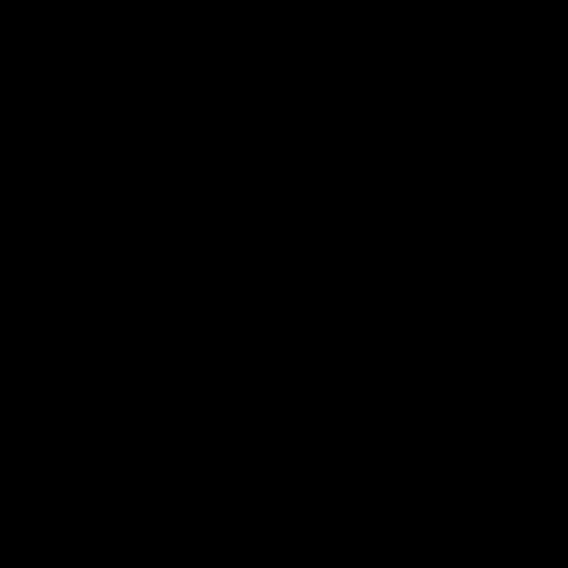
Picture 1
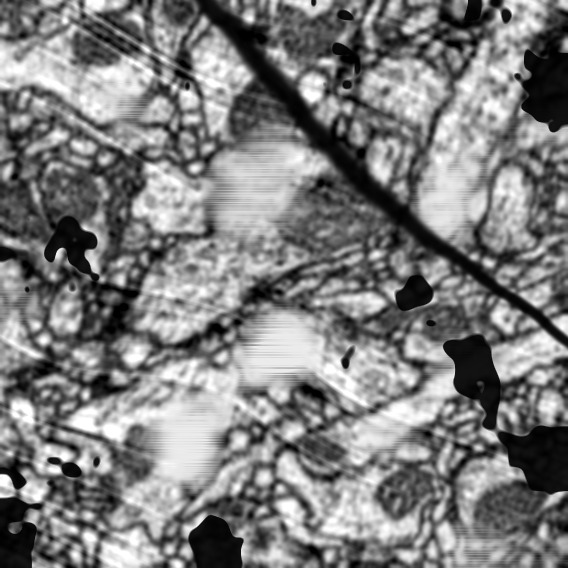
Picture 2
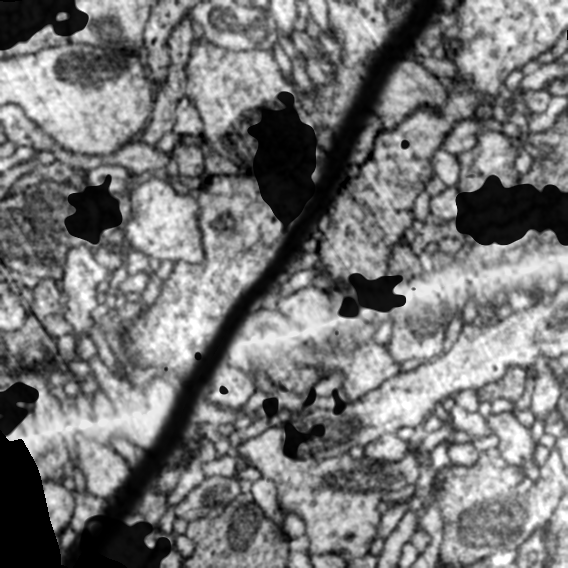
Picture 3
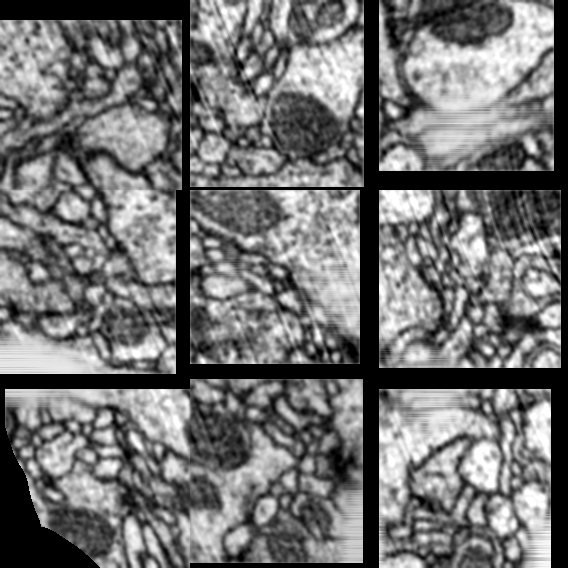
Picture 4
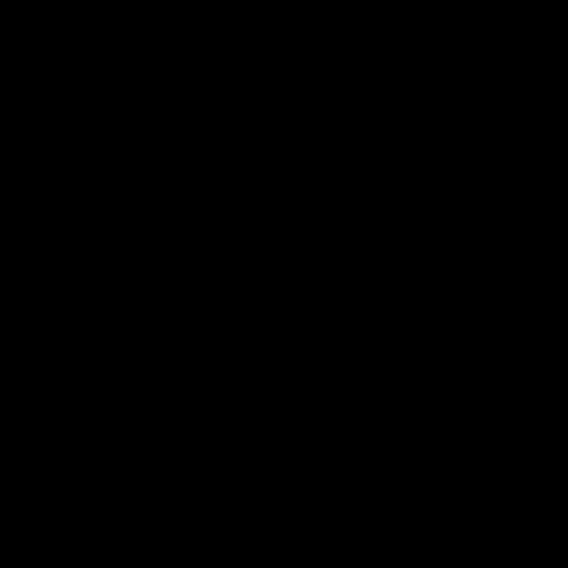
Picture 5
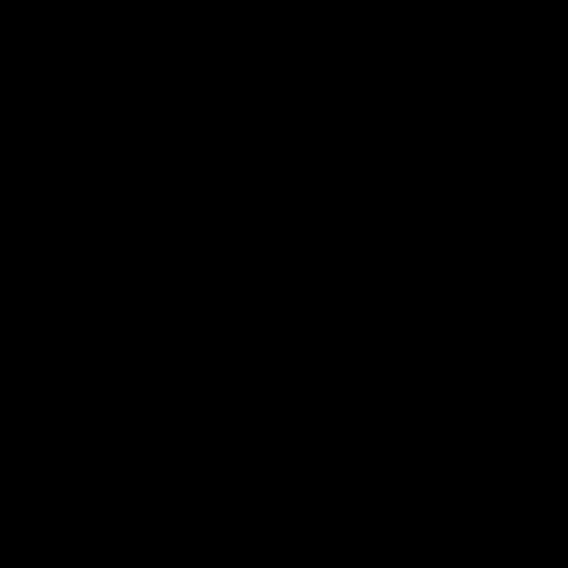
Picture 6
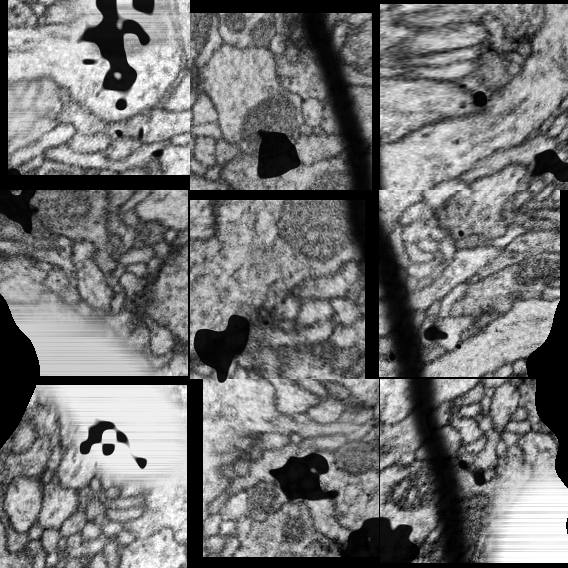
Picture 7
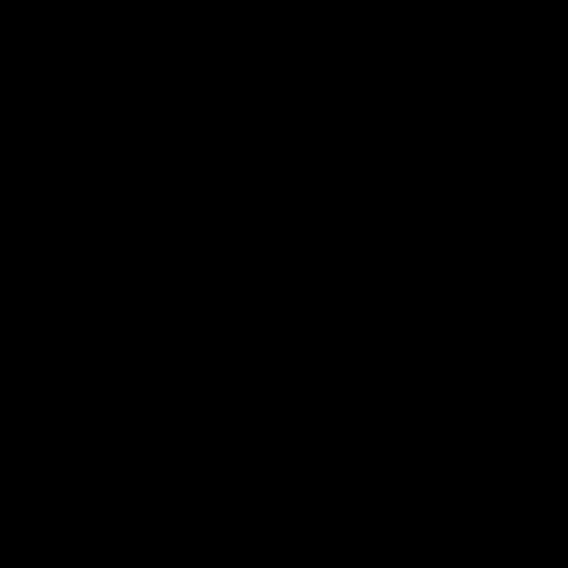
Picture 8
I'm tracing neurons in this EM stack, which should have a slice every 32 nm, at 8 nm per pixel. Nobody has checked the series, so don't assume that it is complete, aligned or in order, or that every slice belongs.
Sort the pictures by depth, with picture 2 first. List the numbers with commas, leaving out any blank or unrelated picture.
2, 7, 3, 4

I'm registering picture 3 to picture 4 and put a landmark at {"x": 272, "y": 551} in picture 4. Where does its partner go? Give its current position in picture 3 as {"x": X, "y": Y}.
{"x": 258, "y": 532}

